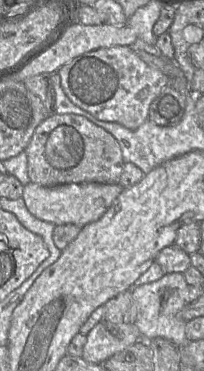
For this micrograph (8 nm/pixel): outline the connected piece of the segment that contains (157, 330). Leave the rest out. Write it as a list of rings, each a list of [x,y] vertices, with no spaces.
[[[165,273],[159,280],[130,290],[137,309],[135,325],[141,333],[142,340],[149,341],[157,337],[165,338],[179,347],[188,342],[186,321],[180,317],[180,311],[187,304],[188,283],[183,273]]]

